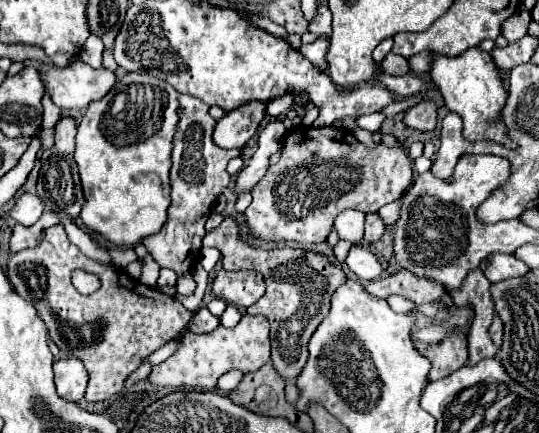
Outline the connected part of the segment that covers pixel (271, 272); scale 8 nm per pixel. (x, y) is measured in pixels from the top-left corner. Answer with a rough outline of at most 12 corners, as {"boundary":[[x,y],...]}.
{"boundary":[[226,217],[204,235],[224,269],[260,271],[248,313],[270,321],[272,363],[296,379],[342,269],[302,249],[254,249]]}

